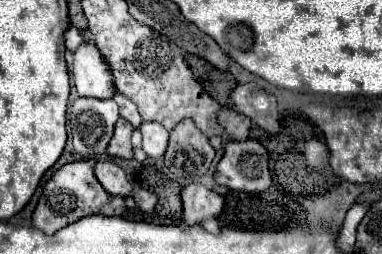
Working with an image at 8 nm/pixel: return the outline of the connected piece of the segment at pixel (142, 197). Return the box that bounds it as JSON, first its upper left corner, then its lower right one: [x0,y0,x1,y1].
[133,189,157,213]

